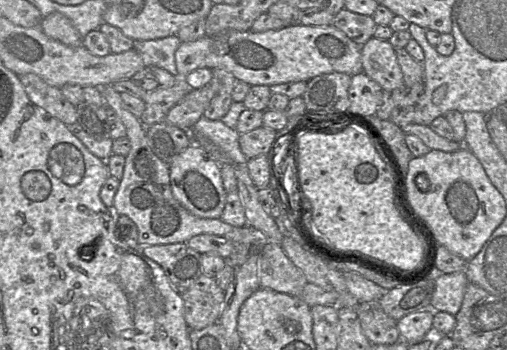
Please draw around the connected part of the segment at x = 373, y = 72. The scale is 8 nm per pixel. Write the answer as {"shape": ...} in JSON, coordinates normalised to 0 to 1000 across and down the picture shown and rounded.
{"shape":[[[738,103],[712,131],[712,177],[716,206],[746,237],[755,260],[773,263],[779,254],[799,251],[795,211],[783,177],[779,140],[765,114],[751,114]]]}

